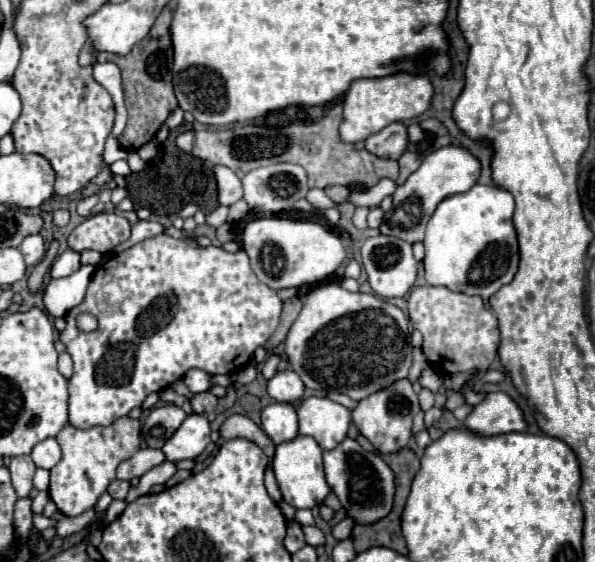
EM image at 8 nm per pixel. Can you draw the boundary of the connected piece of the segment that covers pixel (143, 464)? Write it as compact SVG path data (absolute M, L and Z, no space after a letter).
M139 448L131 458L123 460L117 466L117 478L119 480L131 480L135 476L143 476L145 472L149 472L153 466L163 464L165 462L165 454L161 450L147 450L147 448Z

